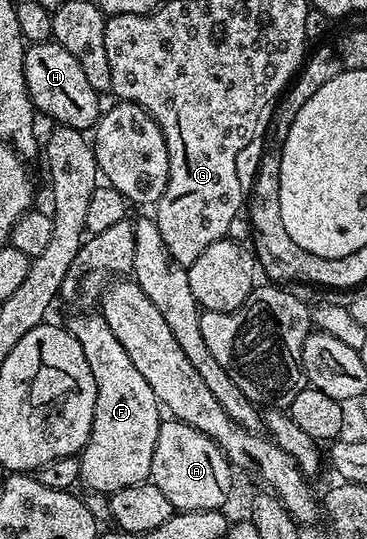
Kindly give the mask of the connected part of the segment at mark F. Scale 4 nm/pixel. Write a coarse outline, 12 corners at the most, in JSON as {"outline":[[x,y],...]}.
{"outline":[[99,313],[73,315],[96,382],[80,483],[149,478],[162,408]]}

